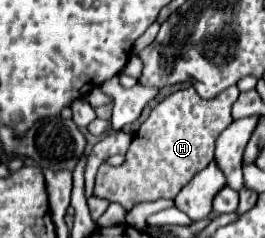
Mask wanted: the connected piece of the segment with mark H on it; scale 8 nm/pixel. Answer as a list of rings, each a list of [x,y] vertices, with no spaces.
[[[192,86],[170,94],[152,110],[150,118],[140,126],[126,152],[124,164],[100,164],[94,196],[118,202],[126,210],[144,200],[174,198],[182,190],[182,186],[186,186],[194,178],[194,174],[198,174],[212,162],[216,138],[232,124],[230,108],[236,102],[238,94],[238,86],[232,86],[224,90],[224,94],[218,94],[210,100],[200,98],[196,90],[192,90]]]

